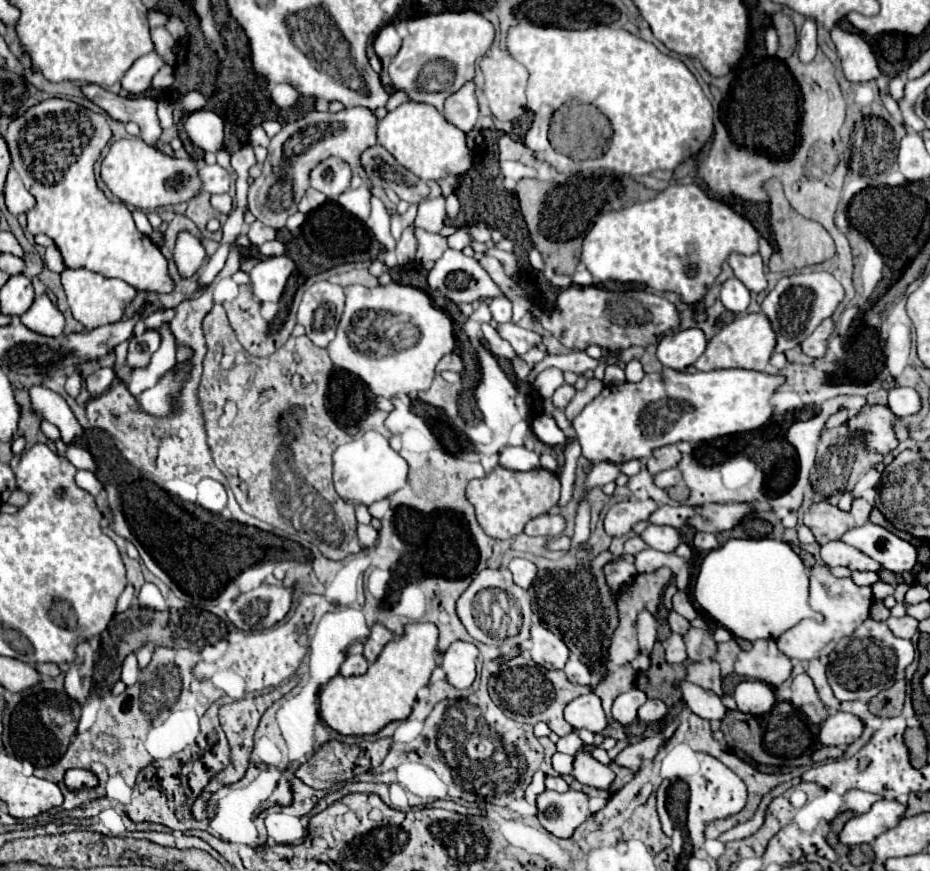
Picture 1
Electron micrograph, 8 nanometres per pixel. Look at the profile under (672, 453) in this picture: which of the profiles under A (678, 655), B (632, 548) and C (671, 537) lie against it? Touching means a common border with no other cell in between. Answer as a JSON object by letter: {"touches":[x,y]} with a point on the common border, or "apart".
{"A":"apart","B":"apart","C":"apart"}

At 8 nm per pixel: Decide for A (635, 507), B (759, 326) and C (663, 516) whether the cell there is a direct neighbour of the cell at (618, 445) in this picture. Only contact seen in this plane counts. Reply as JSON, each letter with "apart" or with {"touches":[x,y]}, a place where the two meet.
{"A":"apart","B":{"touches":[733,368]},"C":"apart"}

